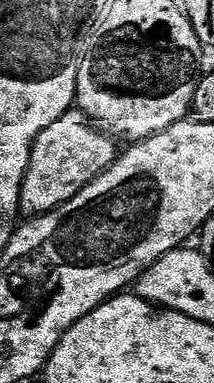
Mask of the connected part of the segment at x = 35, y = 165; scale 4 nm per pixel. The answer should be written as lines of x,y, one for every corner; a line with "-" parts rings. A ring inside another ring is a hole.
78,111
61,115
35,141
31,149
29,167
19,196
19,207
24,214
38,215
61,207
86,185
93,183
117,160
117,148
102,128
96,127
91,118

